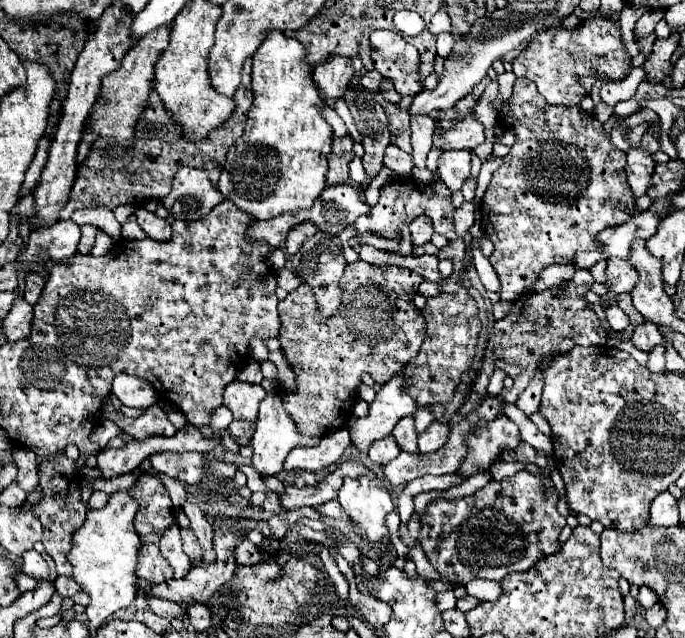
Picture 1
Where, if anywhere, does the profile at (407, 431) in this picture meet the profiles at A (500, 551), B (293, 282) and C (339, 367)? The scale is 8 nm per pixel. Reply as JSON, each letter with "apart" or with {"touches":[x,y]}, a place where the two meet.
{"A":"apart","B":"apart","C":"apart"}

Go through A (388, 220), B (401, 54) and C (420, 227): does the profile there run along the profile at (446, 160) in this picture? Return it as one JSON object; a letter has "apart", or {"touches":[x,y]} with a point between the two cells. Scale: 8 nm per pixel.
{"A":{"touches":[444,185]},"B":"apart","C":"apart"}

